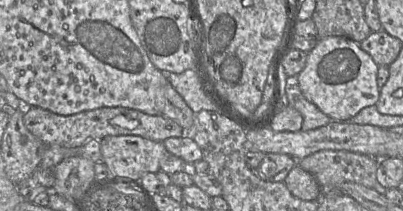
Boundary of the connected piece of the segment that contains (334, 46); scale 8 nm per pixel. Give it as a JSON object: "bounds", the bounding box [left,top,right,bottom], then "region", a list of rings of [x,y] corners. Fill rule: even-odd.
{"bounds":[298,36,380,122],"region":[[[338,36],[319,38],[317,45],[308,53],[304,69],[298,75],[300,89],[305,98],[315,104],[332,121],[349,122],[361,109],[376,105],[380,97],[377,84],[379,66],[355,41]]]}

